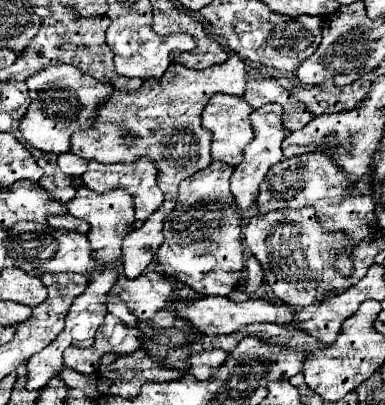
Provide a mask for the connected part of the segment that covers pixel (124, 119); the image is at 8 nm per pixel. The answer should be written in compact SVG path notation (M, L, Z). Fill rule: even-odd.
M232 53L224 63L206 67L202 71L188 69L180 63L172 63L166 73L156 81L144 81L136 91L114 89L96 109L92 125L78 129L72 135L70 151L82 159L96 159L100 163L128 163L142 155L152 157L158 167L158 187L164 193L164 203L140 229L130 231L122 243L124 275L138 277L154 261L158 245L164 241L162 225L166 215L176 207L178 185L182 179L192 177L196 171L208 167L210 141L208 133L200 129L200 109L204 109L208 97L214 93L242 95L246 89L244 61ZM134 99L134 111L132 111ZM134 113L134 117L132 117Z

